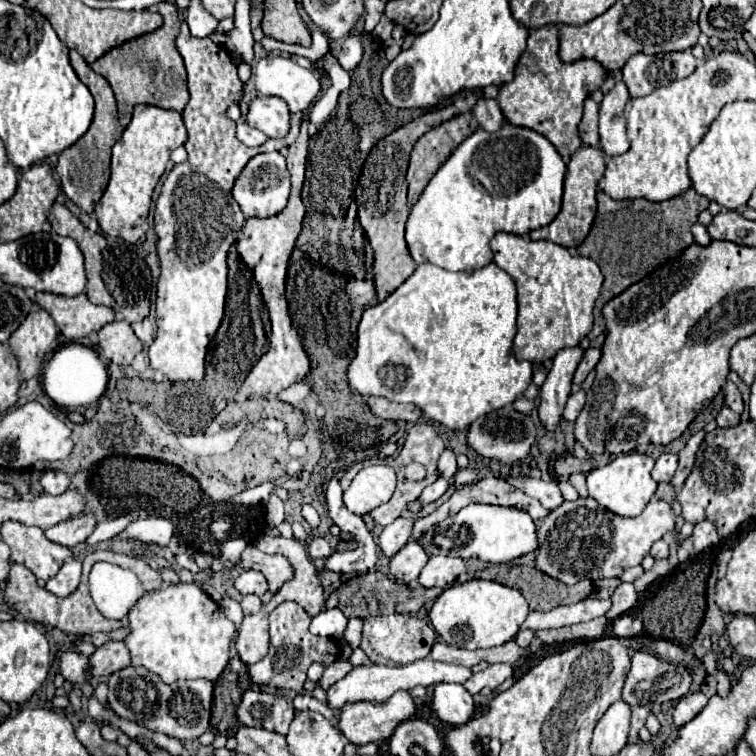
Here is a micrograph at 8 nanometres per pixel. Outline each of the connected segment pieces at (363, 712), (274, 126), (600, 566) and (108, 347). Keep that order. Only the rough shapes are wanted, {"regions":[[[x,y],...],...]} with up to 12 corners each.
{"regions":[[[408,691],[344,705],[338,729],[354,745],[384,741],[414,715]],[[256,97],[246,123],[272,139],[290,129],[280,97]],[[592,497],[538,523],[536,569],[620,577],[672,529],[666,501],[614,515]],[[114,321],[98,331],[100,353],[128,367],[142,351],[130,323]]]}

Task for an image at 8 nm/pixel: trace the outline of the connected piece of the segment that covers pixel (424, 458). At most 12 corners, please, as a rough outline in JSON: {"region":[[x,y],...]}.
{"region":[[416,423],[386,463],[392,499],[370,513],[385,527],[440,477],[446,445],[432,423]]}

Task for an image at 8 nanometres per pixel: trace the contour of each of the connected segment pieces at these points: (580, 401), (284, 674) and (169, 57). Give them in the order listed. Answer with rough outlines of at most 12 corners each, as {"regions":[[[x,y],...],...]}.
{"regions":[[[582,389],[568,397],[564,419],[574,423],[584,407]],[[298,603],[270,617],[270,649],[248,667],[252,683],[302,691],[314,661],[340,645],[310,635]],[[154,5],[156,33],[92,65],[116,95],[122,129],[138,103],[182,113],[178,7]]]}

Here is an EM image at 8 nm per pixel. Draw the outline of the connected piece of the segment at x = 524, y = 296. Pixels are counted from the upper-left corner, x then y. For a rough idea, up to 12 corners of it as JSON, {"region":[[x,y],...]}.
{"region":[[496,233],[518,289],[516,359],[540,363],[592,329],[604,281],[552,241]]}

